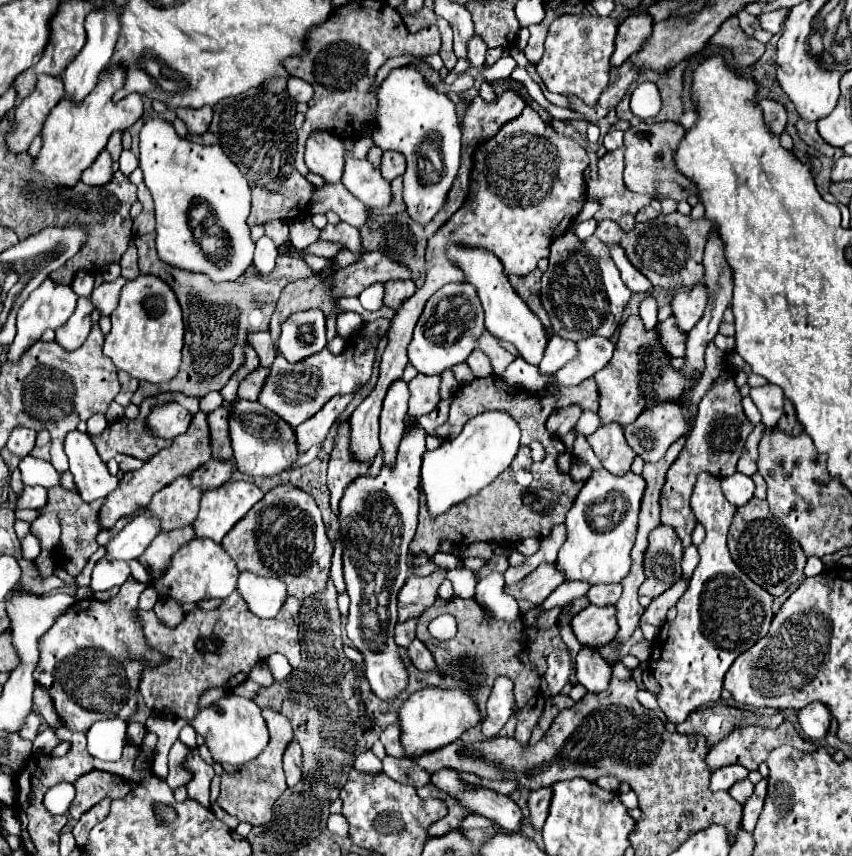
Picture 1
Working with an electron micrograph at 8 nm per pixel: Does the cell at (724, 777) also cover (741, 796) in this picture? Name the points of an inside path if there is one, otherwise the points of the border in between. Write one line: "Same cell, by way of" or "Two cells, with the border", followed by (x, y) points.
Two cells, with the border (728, 791), (731, 789), (731, 786), (735, 785), (735, 782), (740, 782), (741, 780), (745, 780), (745, 778), (748, 777)

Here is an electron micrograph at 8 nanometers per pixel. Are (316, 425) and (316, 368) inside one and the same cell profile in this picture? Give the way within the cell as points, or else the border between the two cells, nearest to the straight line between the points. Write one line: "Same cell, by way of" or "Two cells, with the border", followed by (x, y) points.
Two cells, with the border (294, 429), (319, 412), (331, 398), (356, 391)

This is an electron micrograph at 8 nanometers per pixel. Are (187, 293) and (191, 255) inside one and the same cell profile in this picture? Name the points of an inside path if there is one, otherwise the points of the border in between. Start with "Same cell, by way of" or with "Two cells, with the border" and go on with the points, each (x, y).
Two cells, with the border (156, 231), (156, 249), (159, 258), (163, 262), (190, 273), (207, 275), (213, 282), (235, 281), (243, 276), (247, 268), (252, 265)

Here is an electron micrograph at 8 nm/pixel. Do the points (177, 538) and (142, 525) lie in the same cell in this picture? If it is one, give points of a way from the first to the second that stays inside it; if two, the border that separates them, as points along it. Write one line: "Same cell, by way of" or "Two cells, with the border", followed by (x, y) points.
Two cells, with the border (139, 559), (139, 556), (155, 540), (156, 535), (159, 535), (162, 531)

